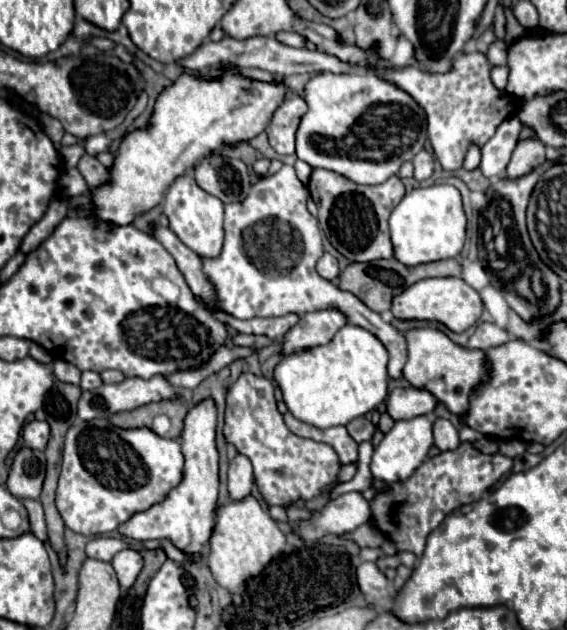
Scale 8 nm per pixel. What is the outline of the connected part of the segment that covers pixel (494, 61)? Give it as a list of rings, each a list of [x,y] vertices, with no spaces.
[[[493,42],[487,52],[491,66],[505,66],[507,62],[507,44],[505,42]]]

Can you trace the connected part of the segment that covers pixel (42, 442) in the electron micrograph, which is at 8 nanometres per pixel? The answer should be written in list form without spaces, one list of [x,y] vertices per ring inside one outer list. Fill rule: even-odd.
[[[33,420],[23,428],[23,440],[27,448],[35,448],[35,450],[45,450],[47,440],[49,440],[49,424],[47,422],[39,422]]]

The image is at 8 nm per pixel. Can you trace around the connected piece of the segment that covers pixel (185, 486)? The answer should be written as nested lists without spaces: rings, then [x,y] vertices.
[[[209,400],[189,410],[181,434],[181,452],[185,456],[183,482],[175,486],[163,502],[153,504],[143,512],[135,512],[127,522],[119,524],[119,534],[133,540],[171,540],[173,546],[187,554],[191,562],[199,562],[203,558],[217,518],[219,456],[215,448],[215,420],[217,412]]]

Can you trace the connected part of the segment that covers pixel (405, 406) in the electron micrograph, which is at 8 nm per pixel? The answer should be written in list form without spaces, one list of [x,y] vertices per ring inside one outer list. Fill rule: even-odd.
[[[395,388],[387,398],[387,414],[393,420],[409,420],[421,414],[429,414],[437,400],[423,390],[417,388]]]

